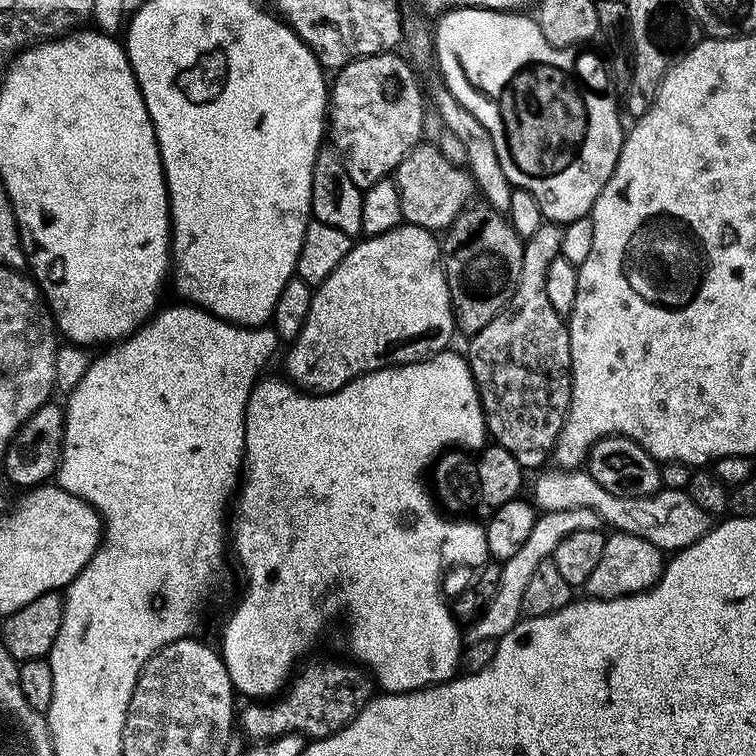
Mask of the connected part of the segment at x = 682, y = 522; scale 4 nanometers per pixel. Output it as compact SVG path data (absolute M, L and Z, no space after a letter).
M561 469L548 471L539 473L537 475L539 477L534 484L532 502L537 509L544 512L557 512L558 510L589 508L599 514L605 525L609 524L609 529L634 534L638 538L646 538L646 542L654 542L654 546L658 546L668 554L675 554L681 548L689 548L694 542L701 540L714 524L713 517L709 516L706 510L702 510L702 506L695 504L688 496L687 491L680 488L670 489L665 487L648 497L618 497L616 494L610 494L608 490L604 490L586 470Z

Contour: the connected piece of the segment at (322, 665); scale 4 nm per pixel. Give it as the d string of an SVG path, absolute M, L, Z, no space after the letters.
M311 660L295 669L290 683L278 696L267 702L248 702L241 712L239 709L238 728L249 736L249 741L273 740L291 732L309 741L321 740L345 728L368 705L374 695L374 680L363 667L344 660Z

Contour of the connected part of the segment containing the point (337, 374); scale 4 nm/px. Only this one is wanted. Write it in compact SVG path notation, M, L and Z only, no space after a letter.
M401 222L397 228L392 228L389 232L383 232L377 236L370 236L353 243L350 254L338 262L338 270L326 278L312 294L310 310L302 330L291 341L288 352L288 373L287 379L295 384L297 388L309 394L323 394L325 392L337 392L342 386L346 386L354 378L365 376L367 372L377 372L380 368L395 368L401 364L413 364L415 360L427 360L436 352L445 351L452 340L452 332L457 331L456 318L452 310L452 299L448 293L448 283L444 277L444 265L442 263L442 244L433 233L427 228L419 228L407 222Z

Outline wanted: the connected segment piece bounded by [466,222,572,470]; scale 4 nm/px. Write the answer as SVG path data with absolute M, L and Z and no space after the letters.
M546 222L526 238L531 246L525 247L522 254L522 274L518 274L518 286L510 302L496 315L494 322L490 322L490 326L482 326L482 330L478 330L467 341L466 359L472 368L472 377L480 395L488 436L497 445L508 450L524 470L540 470L545 467L544 463L549 463L572 401L570 334L565 317L554 310L553 303L546 294L547 268L556 256L561 255L564 230L563 224Z

